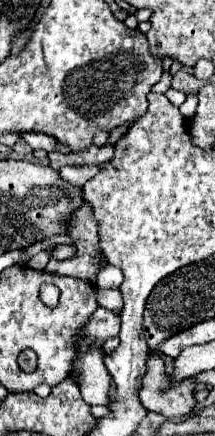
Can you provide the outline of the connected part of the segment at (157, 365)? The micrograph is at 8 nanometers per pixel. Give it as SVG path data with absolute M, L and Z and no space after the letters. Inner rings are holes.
M149 352L147 370L141 380L139 400L151 412L157 412L157 414L163 414L169 418L183 418L195 406L193 390L195 390L199 378L195 376L193 382L179 380L179 382L171 384L169 388L165 388L167 380L169 380L169 374L165 372L163 358ZM161 388L165 388L165 390L161 390Z

